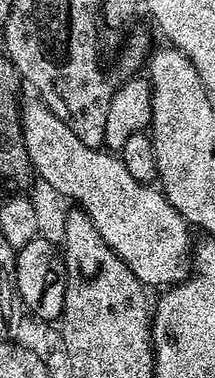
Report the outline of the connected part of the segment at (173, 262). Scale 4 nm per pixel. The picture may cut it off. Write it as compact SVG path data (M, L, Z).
M39 97L25 101L20 107L20 127L24 133L24 143L28 159L32 165L35 177L41 178L52 190L57 190L64 198L69 198L72 204L85 210L98 228L98 236L106 240L106 244L130 268L130 272L138 278L145 288L160 286L171 288L184 281L190 273L190 242L188 246L188 233L190 227L184 217L164 199L163 193L155 185L139 182L126 172L115 153L104 148L87 146L50 112L50 108Z

